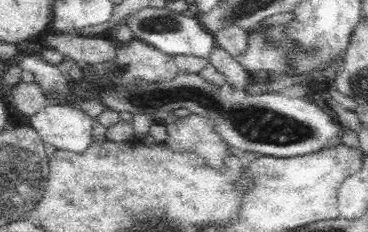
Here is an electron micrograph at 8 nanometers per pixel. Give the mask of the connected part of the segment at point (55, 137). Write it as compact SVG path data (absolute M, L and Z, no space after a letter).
M49 103L46 108L29 117L31 127L35 129L42 141L55 146L61 150L83 152L91 140L93 118L89 117L83 110L73 106Z

